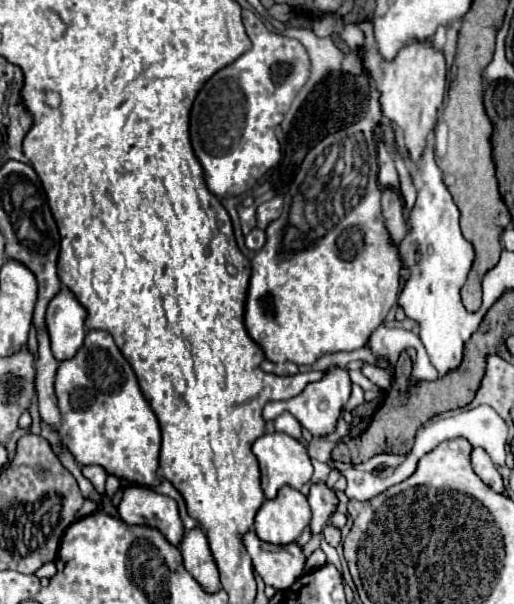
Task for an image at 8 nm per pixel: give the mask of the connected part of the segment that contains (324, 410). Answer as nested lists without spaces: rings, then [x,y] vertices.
[[[332,366],[332,368],[328,368],[324,372],[324,378],[320,378],[318,382],[310,382],[298,396],[288,398],[288,400],[280,400],[280,402],[268,402],[264,406],[264,420],[274,420],[276,416],[280,416],[286,410],[292,416],[296,416],[296,420],[306,430],[310,430],[312,436],[316,436],[316,438],[324,436],[324,434],[328,434],[328,432],[334,430],[336,420],[340,416],[340,410],[348,402],[350,386],[352,386],[352,382],[348,378],[348,370],[340,368],[340,366]]]

